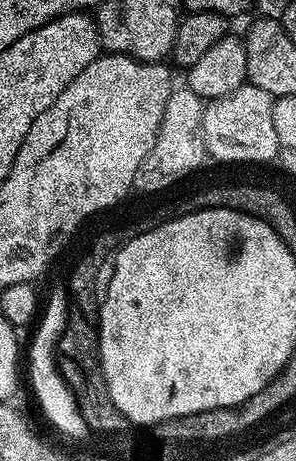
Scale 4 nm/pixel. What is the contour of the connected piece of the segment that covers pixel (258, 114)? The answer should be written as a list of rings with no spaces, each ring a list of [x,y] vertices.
[[[250,84],[237,88],[229,96],[210,99],[203,108],[203,145],[206,153],[210,157],[212,154],[219,162],[248,164],[256,156],[261,164],[270,163],[271,159],[277,155],[279,148],[277,128],[273,124],[274,111],[275,103],[272,94]]]

